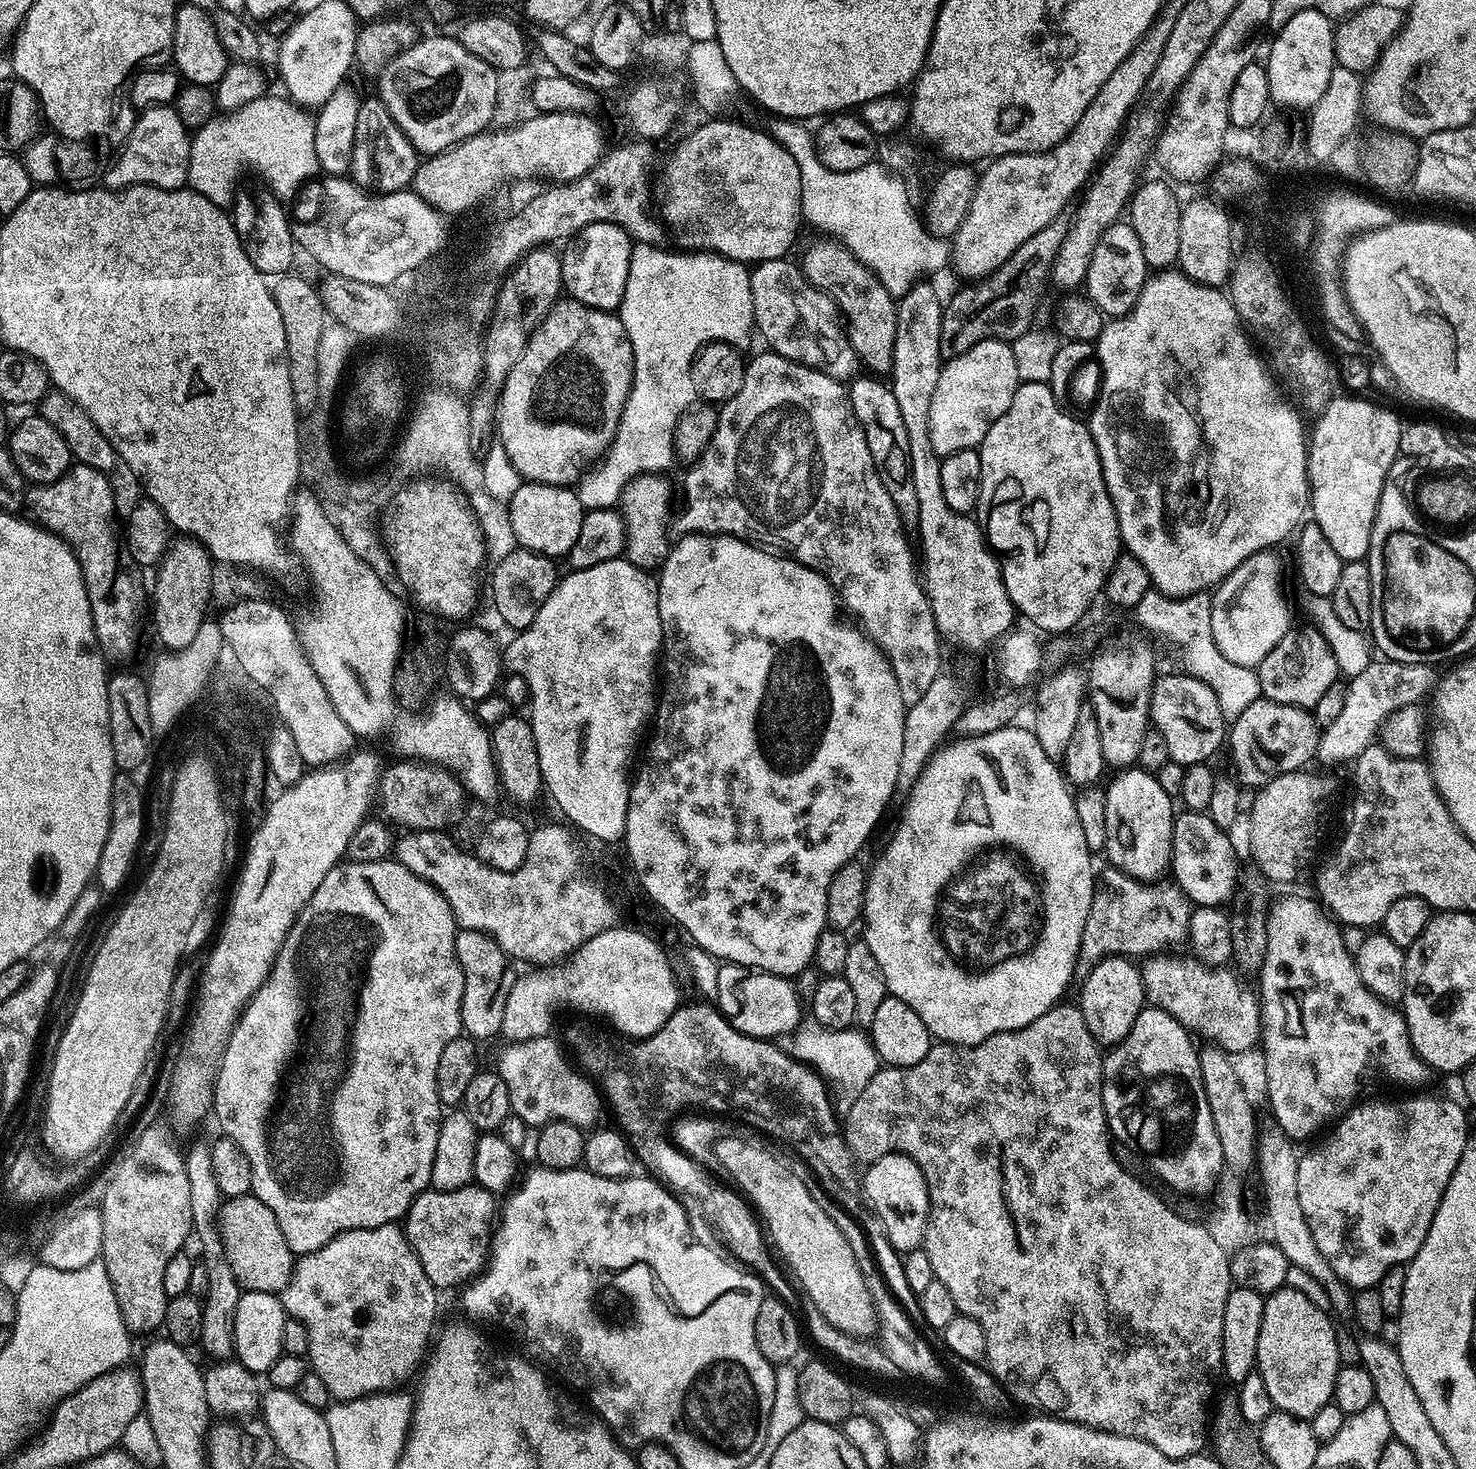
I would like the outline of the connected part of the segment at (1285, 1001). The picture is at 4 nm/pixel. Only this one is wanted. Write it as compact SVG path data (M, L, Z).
M1288 896L1285 900L1277 899L1268 914L1268 937L1266 938L1266 958L1264 965L1258 969L1260 976L1260 1025L1262 1027L1262 1049L1264 1048L1264 1080L1268 1083L1268 1104L1272 1107L1272 1116L1280 1126L1279 1131L1293 1142L1301 1142L1307 1136L1312 1136L1323 1124L1331 1125L1340 1119L1349 1108L1353 1107L1356 1095L1360 1092L1360 1083L1364 1080L1368 1068L1385 1076L1388 1080L1397 1080L1400 1084L1420 1084L1430 1075L1427 1064L1412 1048L1408 1037L1408 1027L1403 1015L1396 1012L1389 1003L1380 1001L1362 982L1356 969L1356 961L1350 948L1344 945L1341 925L1315 899L1307 900L1304 896Z

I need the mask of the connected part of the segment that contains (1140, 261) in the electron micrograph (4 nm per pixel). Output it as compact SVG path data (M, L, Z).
M1117 222L1104 231L1098 246L1094 248L1083 287L1088 299L1099 306L1105 317L1115 318L1125 316L1136 305L1149 275L1150 267L1143 257L1142 244L1135 230L1128 222Z

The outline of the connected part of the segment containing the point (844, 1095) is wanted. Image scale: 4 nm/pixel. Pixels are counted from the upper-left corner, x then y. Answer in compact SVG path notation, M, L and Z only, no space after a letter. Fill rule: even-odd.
M815 1022L800 1025L791 1035L789 1053L819 1072L833 1086L833 1105L837 1115L843 1116L850 1112L858 1100L860 1093L866 1090L866 1085L880 1067L880 1059L872 1045L871 1037L862 1030L830 1029Z

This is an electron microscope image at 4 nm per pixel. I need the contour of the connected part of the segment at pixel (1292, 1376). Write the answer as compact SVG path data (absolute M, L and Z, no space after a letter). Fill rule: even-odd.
M1285 1286L1277 1292L1267 1293L1262 1310L1262 1330L1258 1330L1256 1368L1262 1382L1266 1382L1266 1390L1273 1405L1281 1412L1311 1421L1312 1416L1318 1414L1318 1410L1322 1410L1322 1406L1332 1403L1334 1378L1341 1367L1333 1317L1327 1311L1314 1306L1306 1295L1296 1289Z

